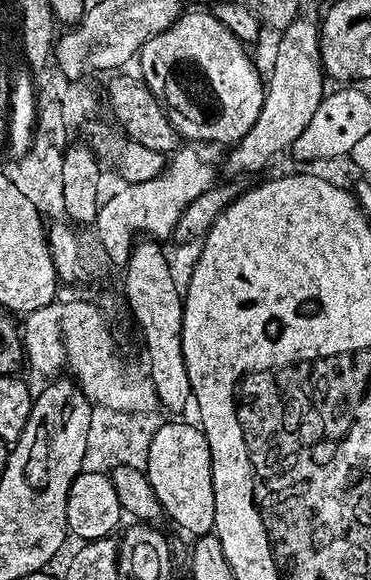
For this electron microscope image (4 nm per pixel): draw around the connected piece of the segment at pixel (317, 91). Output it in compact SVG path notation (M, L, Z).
M297 16L280 33L278 37L280 39L277 42L271 66L271 74L267 76L265 84L261 112L258 114L258 118L254 121L249 132L242 137L242 140L232 145L230 149L232 151L225 160L225 170L229 175L235 176L241 172L253 174L263 169L279 152L283 151L284 153L288 151L295 139L309 126L309 122L313 119L313 115L325 95L325 88L323 88L325 72L322 68L320 56L319 31L320 29L316 21L314 23L309 18Z

